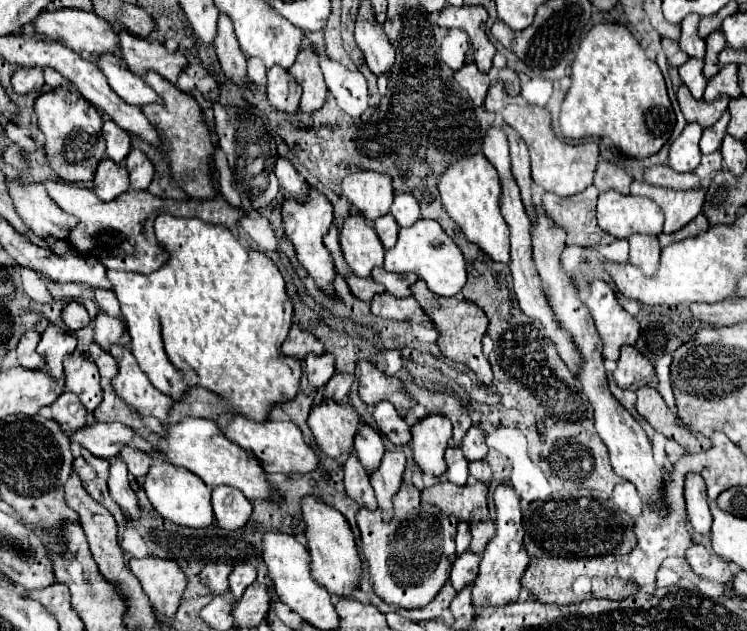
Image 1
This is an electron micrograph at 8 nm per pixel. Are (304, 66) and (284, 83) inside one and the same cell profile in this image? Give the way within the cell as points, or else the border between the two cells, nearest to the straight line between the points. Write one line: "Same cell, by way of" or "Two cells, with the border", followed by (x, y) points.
Two cells, with the border (288, 69), (288, 72), (290, 72), (290, 74), (298, 81), (298, 84), (302, 87), (303, 90), (300, 98), (299, 109)

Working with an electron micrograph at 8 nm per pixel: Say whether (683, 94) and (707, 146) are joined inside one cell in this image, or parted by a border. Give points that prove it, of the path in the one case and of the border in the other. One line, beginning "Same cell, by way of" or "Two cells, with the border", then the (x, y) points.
Two cells, with the border (703, 129), (707, 128), (708, 126), (713, 126), (722, 117), (722, 114), (728, 109)

